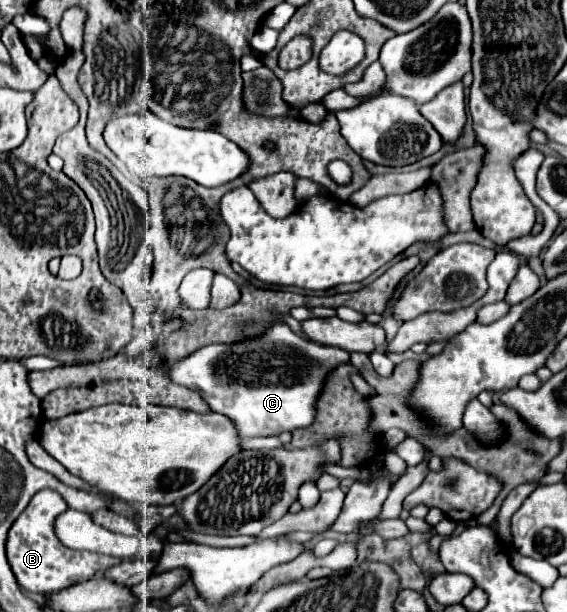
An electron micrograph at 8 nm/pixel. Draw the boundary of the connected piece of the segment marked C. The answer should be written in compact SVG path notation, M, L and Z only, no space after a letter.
M274 324L258 340L204 346L186 356L186 360L172 364L168 374L176 384L196 390L212 412L228 416L240 438L254 438L310 426L314 422L314 400L322 390L326 374L348 358L348 352L342 348L336 352L336 348L296 336L288 324Z

